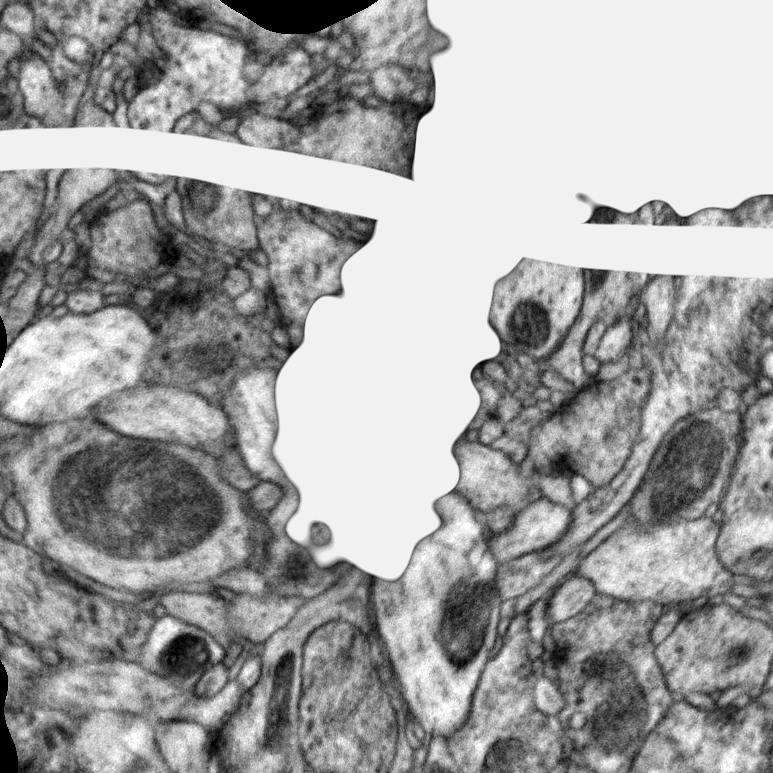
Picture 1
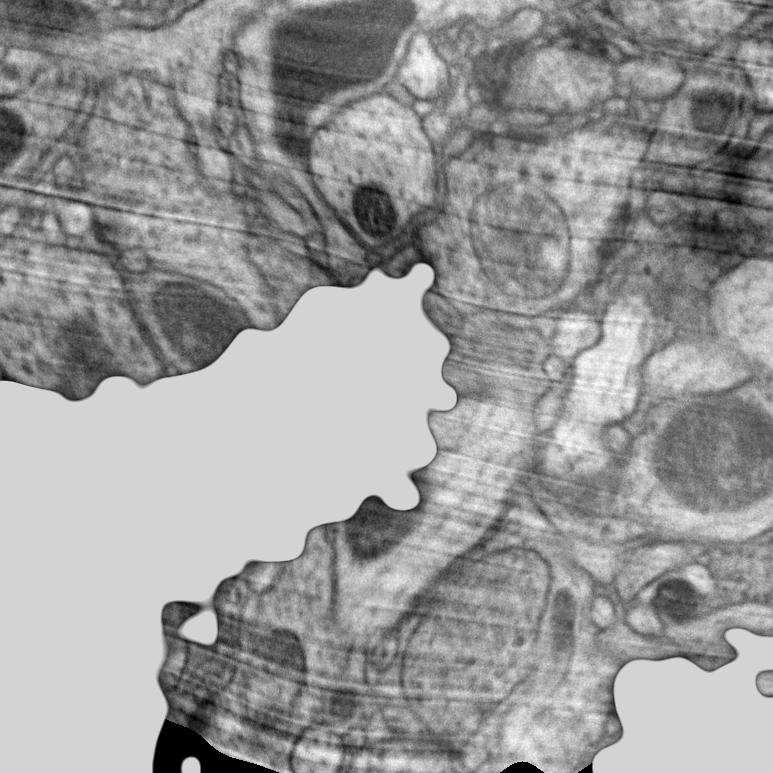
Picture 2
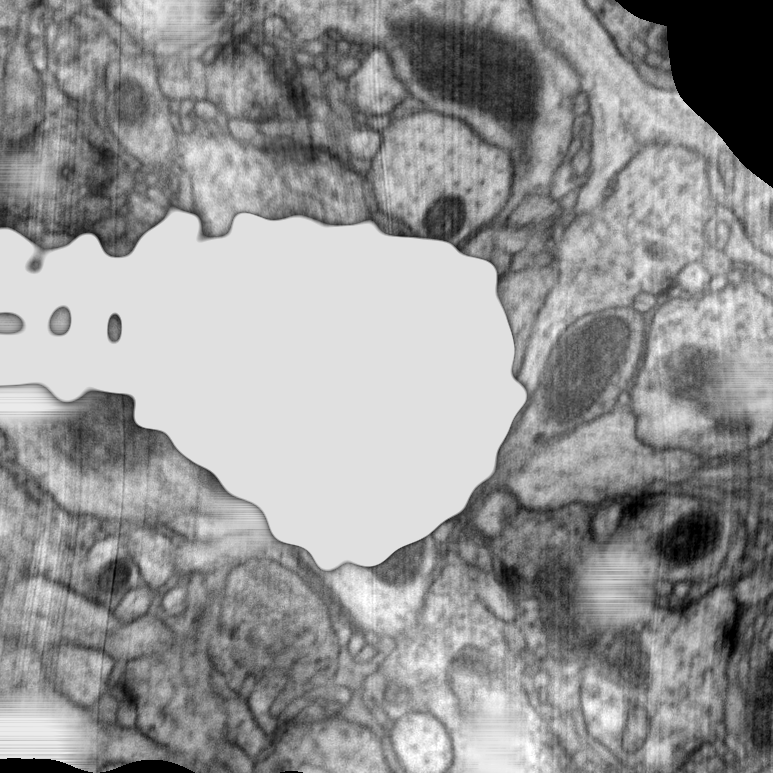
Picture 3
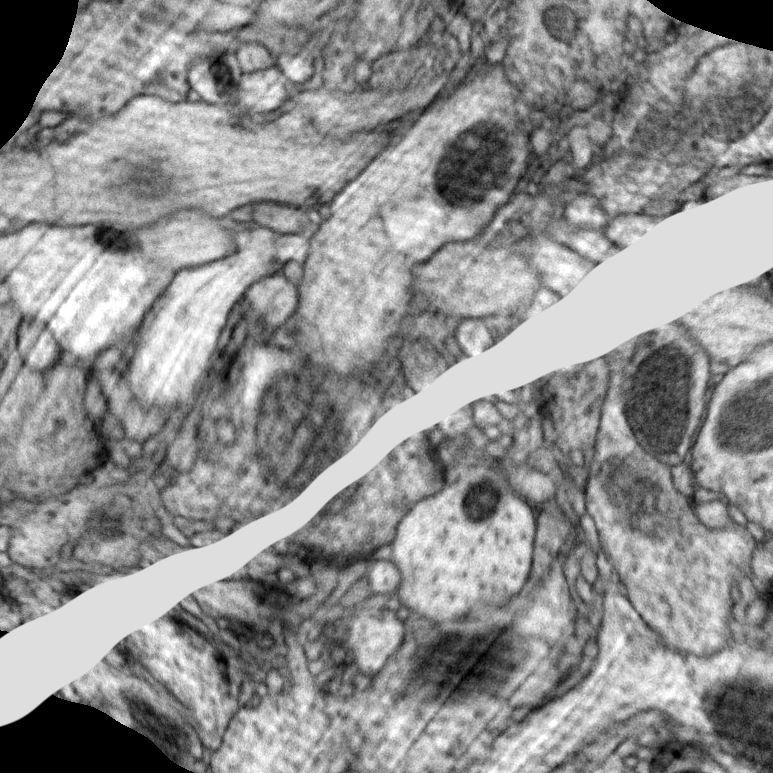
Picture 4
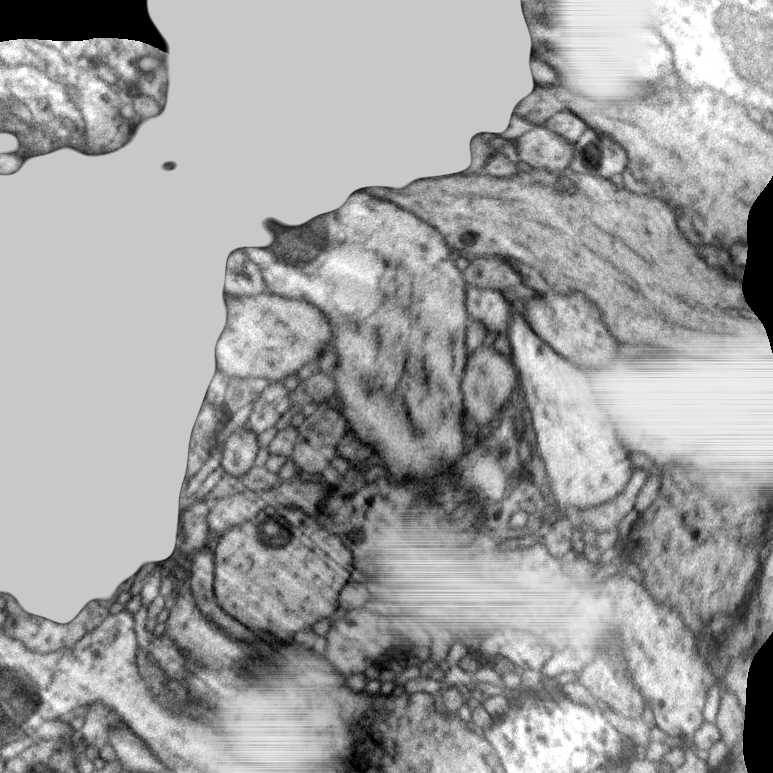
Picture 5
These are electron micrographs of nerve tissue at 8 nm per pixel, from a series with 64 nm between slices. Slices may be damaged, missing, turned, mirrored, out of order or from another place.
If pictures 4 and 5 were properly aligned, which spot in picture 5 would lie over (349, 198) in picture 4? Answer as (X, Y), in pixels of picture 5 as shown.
(426, 243)

